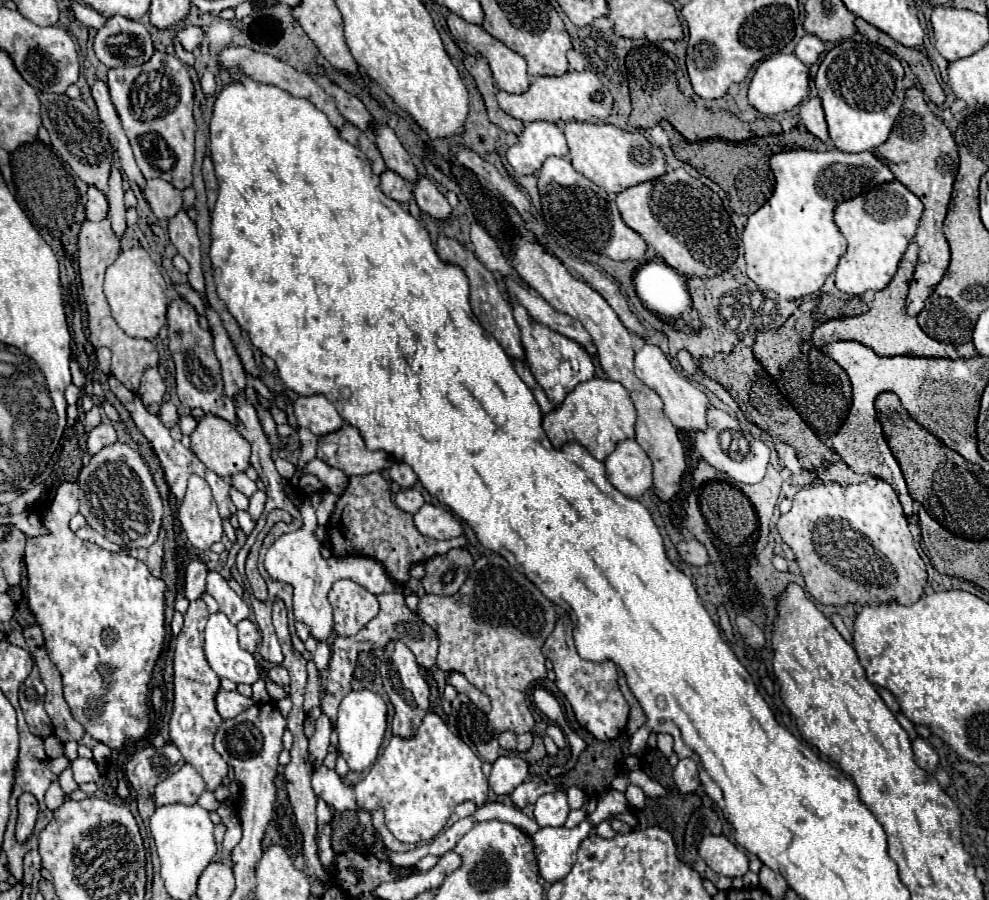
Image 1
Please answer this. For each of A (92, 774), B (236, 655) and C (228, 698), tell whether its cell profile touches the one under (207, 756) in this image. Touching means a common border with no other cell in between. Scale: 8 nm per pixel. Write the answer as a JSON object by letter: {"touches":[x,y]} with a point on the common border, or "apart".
{"A":"apart","B":{"touches":[204,650]},"C":{"touches":[215,705]}}

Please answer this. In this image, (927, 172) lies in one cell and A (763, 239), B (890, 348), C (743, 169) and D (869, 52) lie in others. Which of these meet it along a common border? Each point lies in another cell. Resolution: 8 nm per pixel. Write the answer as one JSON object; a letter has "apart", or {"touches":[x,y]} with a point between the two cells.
{"A":{"touches":[885,164]},"B":{"touches":[911,281]},"C":"apart","D":{"touches":[893,123]}}

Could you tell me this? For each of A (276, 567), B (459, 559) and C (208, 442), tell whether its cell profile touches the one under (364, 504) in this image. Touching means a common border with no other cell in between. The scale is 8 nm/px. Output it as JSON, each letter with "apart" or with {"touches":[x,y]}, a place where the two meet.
{"A":{"touches":[375,560]},"B":{"touches":[446,552]},"C":"apart"}

